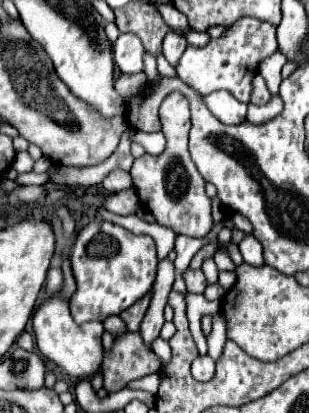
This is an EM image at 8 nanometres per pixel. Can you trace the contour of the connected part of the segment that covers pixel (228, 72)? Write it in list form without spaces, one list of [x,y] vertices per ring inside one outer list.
[[[244,16],[232,24],[222,38],[210,40],[204,48],[188,46],[180,58],[180,66],[176,66],[176,72],[180,72],[180,80],[184,84],[200,94],[228,90],[236,100],[250,102],[252,78],[258,74],[258,64],[276,52],[276,46],[276,28],[272,24]]]

